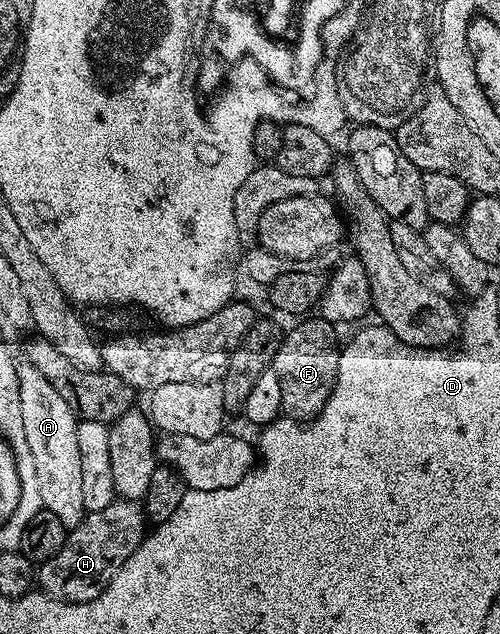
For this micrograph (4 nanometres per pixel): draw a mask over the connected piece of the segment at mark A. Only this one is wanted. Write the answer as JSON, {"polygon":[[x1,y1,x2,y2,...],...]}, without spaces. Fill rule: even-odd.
{"polygon":[[31,363,18,365,20,382,19,412,24,419,25,439,33,454,34,469,40,482,41,502,68,530,81,523,88,510,85,506,85,493,81,487,81,446,77,446,77,426,79,420,75,412,53,390,49,378,41,374]]}

